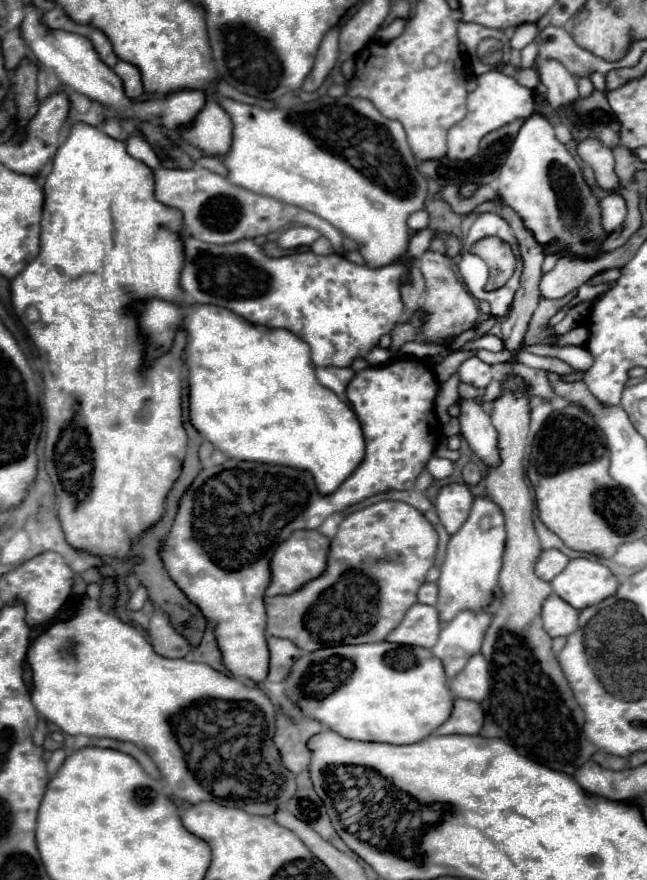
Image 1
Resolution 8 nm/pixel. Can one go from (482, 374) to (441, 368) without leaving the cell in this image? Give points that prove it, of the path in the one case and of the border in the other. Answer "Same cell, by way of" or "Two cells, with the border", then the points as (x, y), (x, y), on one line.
Two cells, with the border (457, 374), (458, 367), (460, 367), (465, 358), (476, 356)

